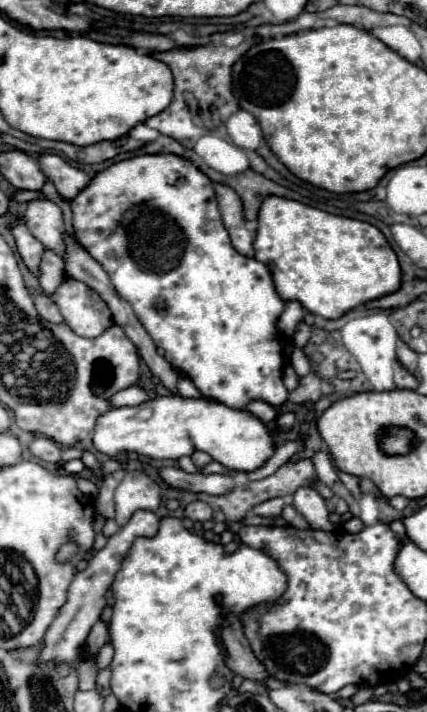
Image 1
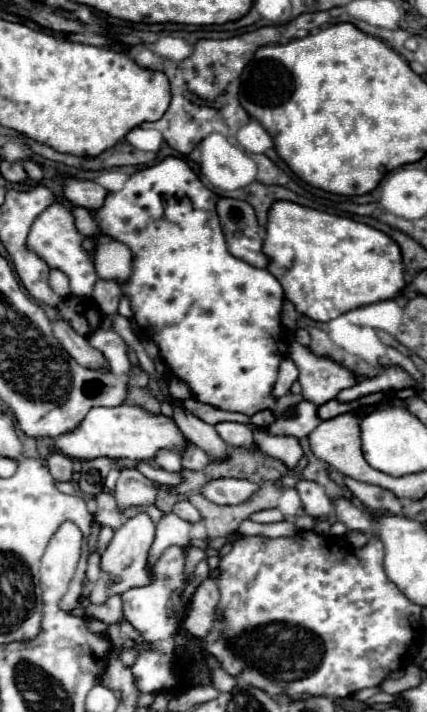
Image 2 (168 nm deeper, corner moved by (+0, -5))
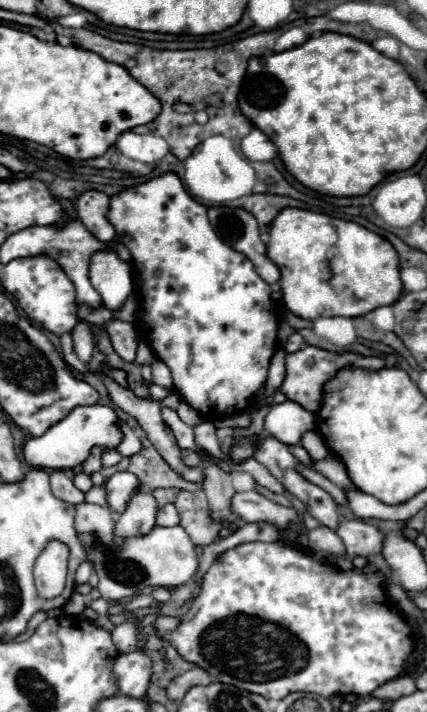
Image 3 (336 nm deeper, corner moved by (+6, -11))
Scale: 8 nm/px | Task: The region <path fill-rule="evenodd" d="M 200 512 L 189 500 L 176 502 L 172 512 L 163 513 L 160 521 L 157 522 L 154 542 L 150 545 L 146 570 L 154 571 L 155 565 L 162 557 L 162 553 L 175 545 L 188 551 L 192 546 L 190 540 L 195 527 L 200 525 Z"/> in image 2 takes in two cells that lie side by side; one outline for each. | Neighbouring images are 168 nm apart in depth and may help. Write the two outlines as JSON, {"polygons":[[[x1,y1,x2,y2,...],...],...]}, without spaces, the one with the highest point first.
{"polygons":[[[187,499,176,502,174,507,172,507,172,512,177,514,177,516,182,518,182,520,187,520,187,522,190,522,195,527,201,523,200,512,198,512,196,507]],[[173,512,163,513,160,521,157,522,154,542,150,545,146,570,154,571,155,565,162,557,162,553,175,545,188,551,192,546,190,540,195,530,195,526,187,520,182,520]]]}

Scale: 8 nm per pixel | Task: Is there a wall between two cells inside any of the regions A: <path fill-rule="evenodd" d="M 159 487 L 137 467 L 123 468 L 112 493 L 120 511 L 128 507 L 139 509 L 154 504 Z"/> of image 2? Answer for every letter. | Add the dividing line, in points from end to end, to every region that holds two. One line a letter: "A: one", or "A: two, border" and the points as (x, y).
A: one

